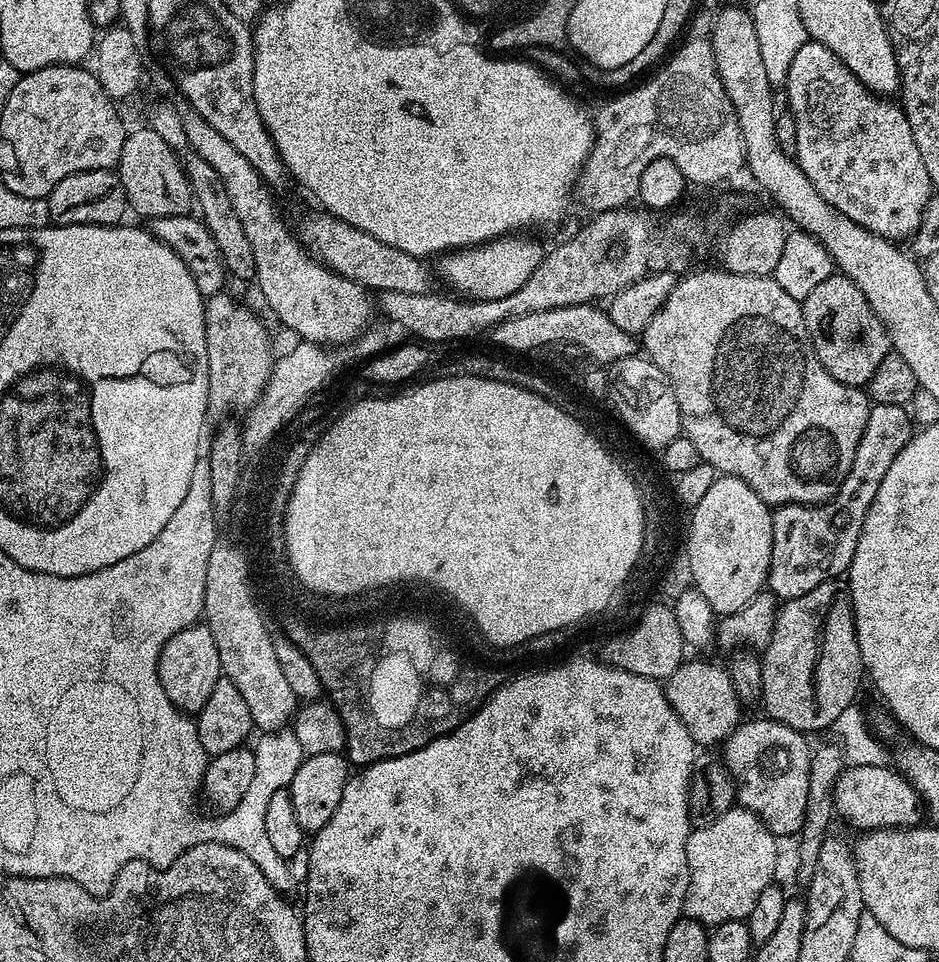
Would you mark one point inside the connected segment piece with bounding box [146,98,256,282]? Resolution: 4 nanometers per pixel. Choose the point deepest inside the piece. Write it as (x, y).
(216, 210)

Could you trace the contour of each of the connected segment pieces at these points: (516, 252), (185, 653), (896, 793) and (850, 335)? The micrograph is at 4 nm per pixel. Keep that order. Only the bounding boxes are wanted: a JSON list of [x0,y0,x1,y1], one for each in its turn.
[[440,236,544,300],[156,622,222,714],[832,764,922,830],[802,274,892,388]]

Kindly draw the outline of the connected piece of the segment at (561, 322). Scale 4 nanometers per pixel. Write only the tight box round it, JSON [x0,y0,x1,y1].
[490,303,638,366]

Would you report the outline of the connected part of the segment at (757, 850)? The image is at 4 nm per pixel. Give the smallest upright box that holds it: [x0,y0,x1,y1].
[684,806,780,926]

